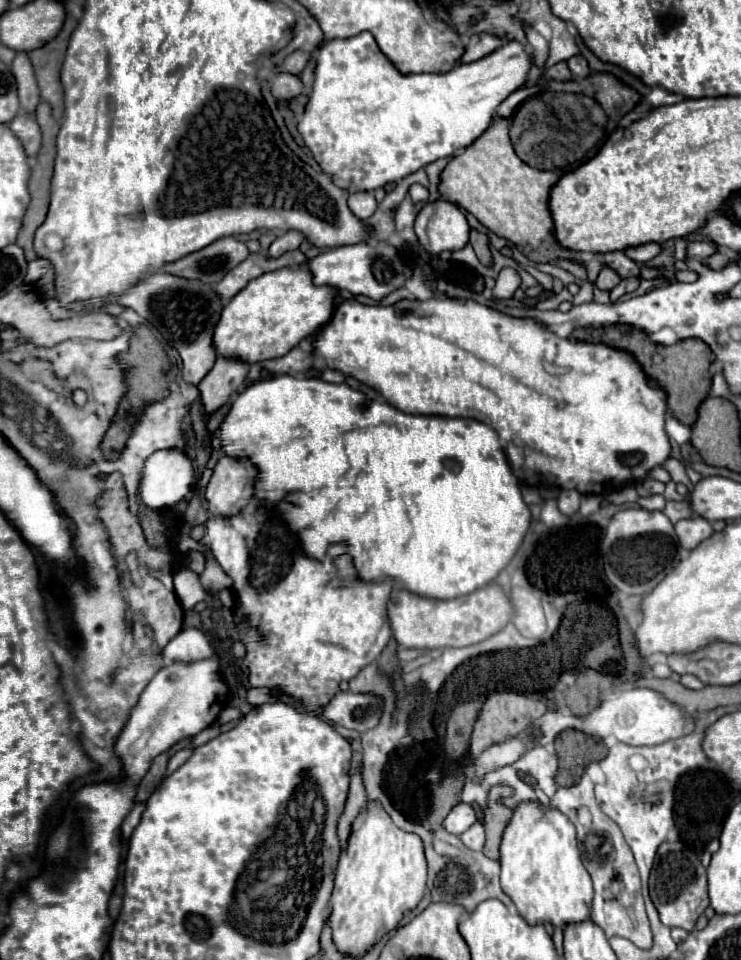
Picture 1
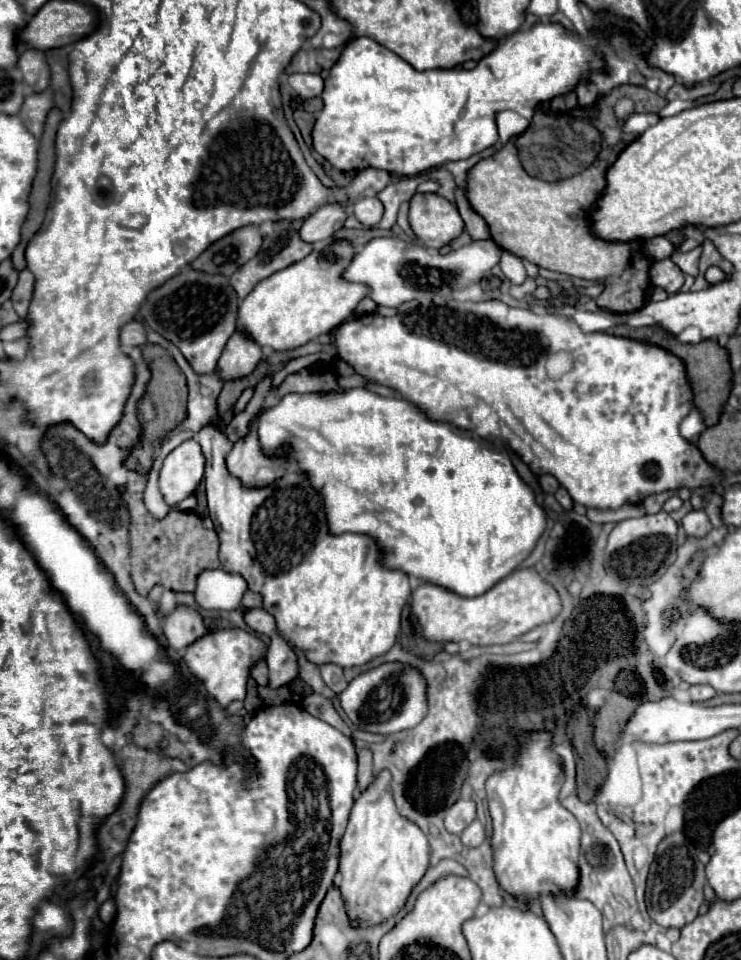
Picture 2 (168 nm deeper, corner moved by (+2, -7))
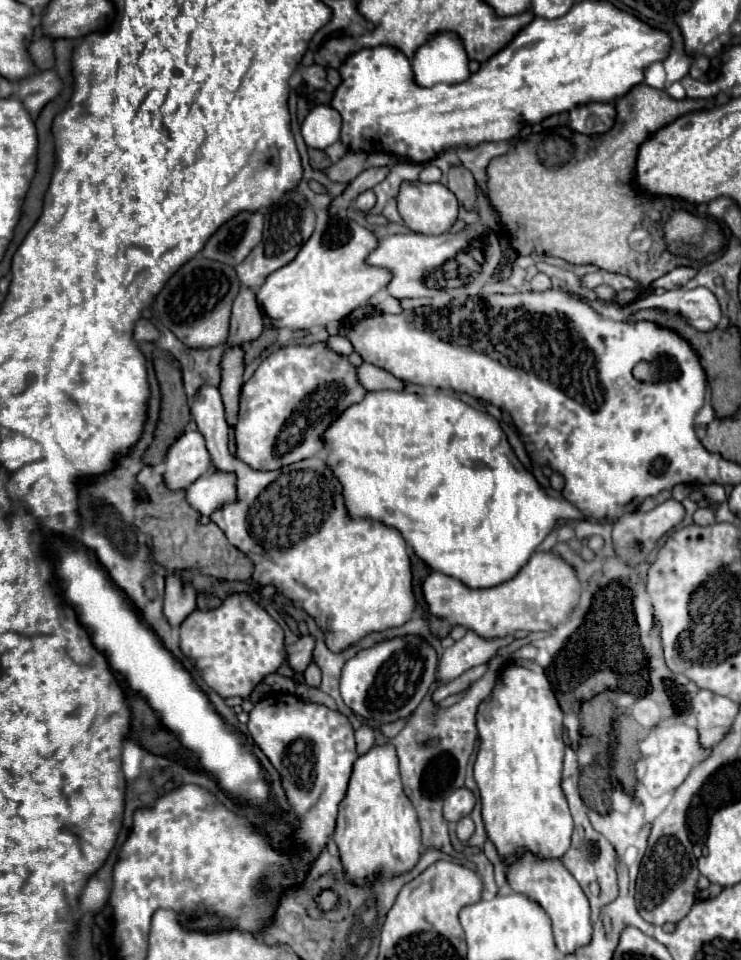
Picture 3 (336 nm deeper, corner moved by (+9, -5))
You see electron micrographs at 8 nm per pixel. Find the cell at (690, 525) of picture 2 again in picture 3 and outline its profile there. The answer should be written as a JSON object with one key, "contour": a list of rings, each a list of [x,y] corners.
{"contour":[[[704,507],[704,509],[696,509],[694,513],[694,523],[696,525],[712,525],[714,523],[714,511]]]}

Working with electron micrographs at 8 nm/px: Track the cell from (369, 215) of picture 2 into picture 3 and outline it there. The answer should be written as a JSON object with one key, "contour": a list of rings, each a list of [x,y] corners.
{"contour":[[[364,191],[362,195],[358,195],[358,199],[354,201],[354,207],[368,213],[372,207],[376,205],[376,195],[372,191]]]}

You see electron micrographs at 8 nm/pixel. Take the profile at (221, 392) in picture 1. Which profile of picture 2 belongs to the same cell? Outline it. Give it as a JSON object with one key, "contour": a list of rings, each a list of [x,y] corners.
{"contour":[[[237,329],[229,337],[229,341],[227,341],[225,349],[223,349],[223,355],[221,355],[219,363],[217,363],[219,375],[223,379],[245,377],[257,367],[261,357],[263,357],[261,345],[257,345],[243,329]]]}

